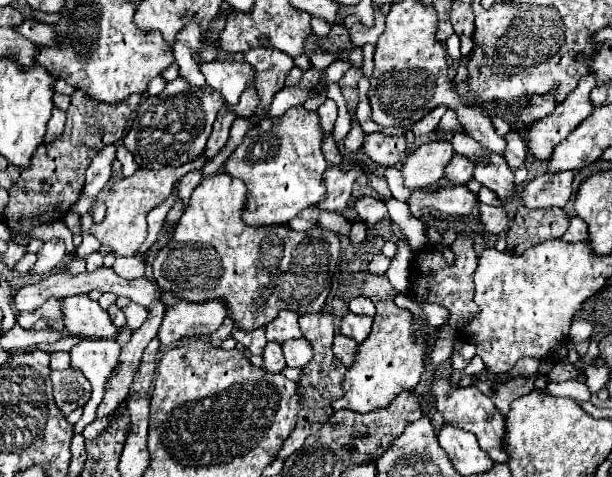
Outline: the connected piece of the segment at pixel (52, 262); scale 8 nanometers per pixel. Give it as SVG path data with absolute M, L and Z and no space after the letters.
M53 238L49 242L45 242L45 246L39 250L39 260L33 266L33 274L47 274L53 268L57 268L63 260L65 260L65 242L59 238Z

